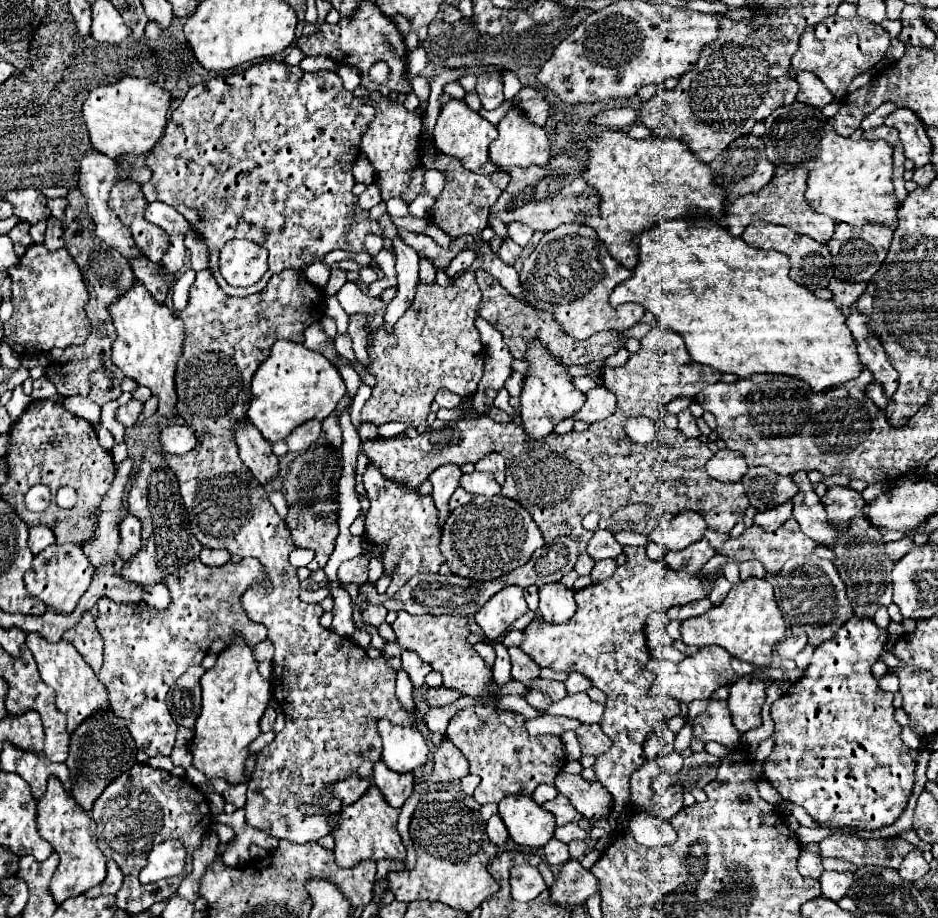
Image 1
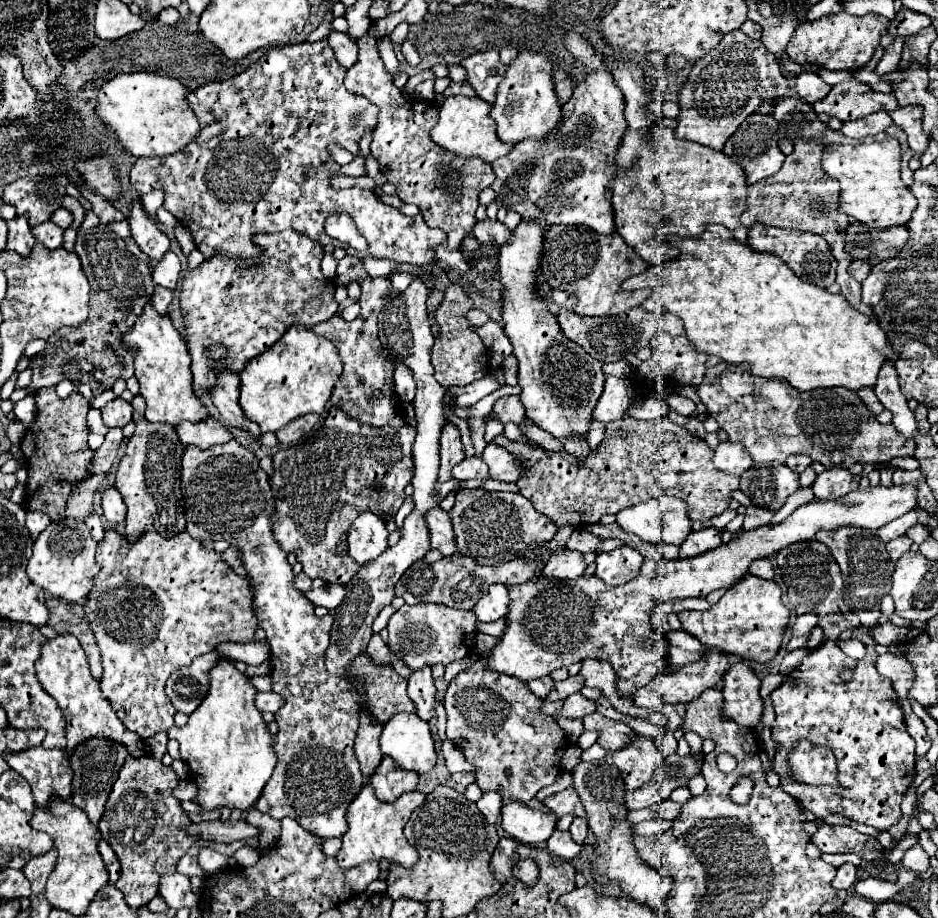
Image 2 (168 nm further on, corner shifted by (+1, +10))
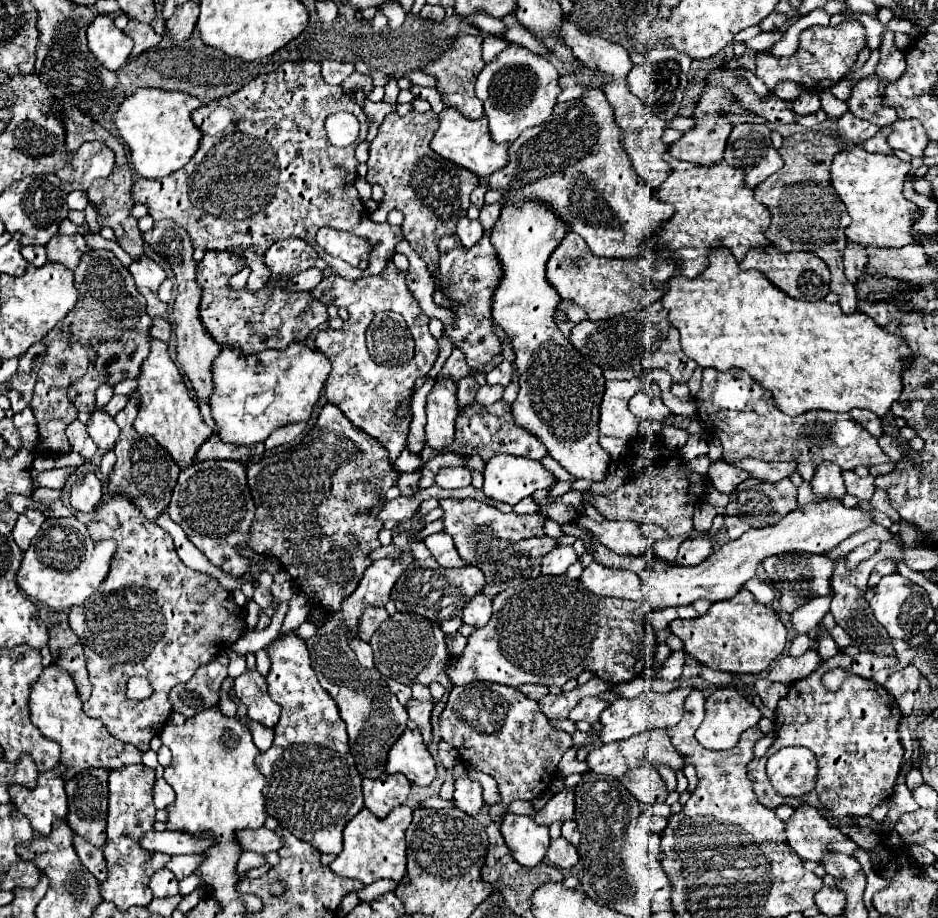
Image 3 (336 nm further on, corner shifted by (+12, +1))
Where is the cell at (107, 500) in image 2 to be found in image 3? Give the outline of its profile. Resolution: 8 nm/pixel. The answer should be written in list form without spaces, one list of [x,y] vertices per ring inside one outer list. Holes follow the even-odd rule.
[[[88,472],[84,478],[72,488],[70,504],[74,510],[80,512],[94,512],[94,506],[102,502],[102,482],[96,478],[96,474]]]

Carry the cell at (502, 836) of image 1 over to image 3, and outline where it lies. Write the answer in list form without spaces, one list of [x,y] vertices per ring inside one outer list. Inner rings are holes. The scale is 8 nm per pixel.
[[[464,774],[462,778],[456,780],[456,786],[454,786],[454,800],[456,800],[456,806],[470,814],[470,816],[478,816],[484,808],[484,796],[482,796],[482,786],[478,782],[472,782],[468,780],[468,776]]]

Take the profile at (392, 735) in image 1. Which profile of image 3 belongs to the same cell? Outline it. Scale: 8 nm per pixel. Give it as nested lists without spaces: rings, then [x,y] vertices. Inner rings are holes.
[[[404,730],[388,752],[386,772],[404,774],[416,786],[428,786],[436,776],[436,764],[422,740],[420,730]]]

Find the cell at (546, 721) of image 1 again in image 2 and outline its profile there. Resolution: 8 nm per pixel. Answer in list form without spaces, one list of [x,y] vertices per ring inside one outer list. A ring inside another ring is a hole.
[[[575,693],[571,697],[565,699],[563,703],[563,709],[561,709],[561,715],[563,717],[585,717],[589,713],[595,713],[595,701],[583,697],[581,693]]]

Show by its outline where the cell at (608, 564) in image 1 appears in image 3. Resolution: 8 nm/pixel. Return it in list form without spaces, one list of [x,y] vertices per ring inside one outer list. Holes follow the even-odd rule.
[[[592,562],[584,568],[580,580],[596,596],[612,598],[618,592],[618,598],[640,598],[640,578],[632,570],[614,570],[598,562]]]

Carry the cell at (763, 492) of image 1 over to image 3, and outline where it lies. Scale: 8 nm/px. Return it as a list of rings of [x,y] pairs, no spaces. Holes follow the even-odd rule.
[[[784,478],[780,482],[762,482],[762,480],[754,480],[748,482],[746,488],[736,488],[734,494],[730,494],[730,502],[726,506],[726,514],[716,516],[714,518],[714,526],[720,528],[724,524],[726,516],[740,516],[744,518],[752,528],[764,528],[764,526],[772,526],[776,522],[780,522],[788,512],[792,512],[794,508],[798,508],[796,504],[796,486],[790,482],[790,478]]]

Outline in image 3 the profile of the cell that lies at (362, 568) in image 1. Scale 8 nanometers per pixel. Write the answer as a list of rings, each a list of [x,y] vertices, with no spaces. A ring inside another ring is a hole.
[[[390,544],[390,546],[382,546],[382,548],[372,550],[368,556],[370,556],[372,560],[380,560],[380,558],[398,558],[398,554],[400,554],[400,550]]]

